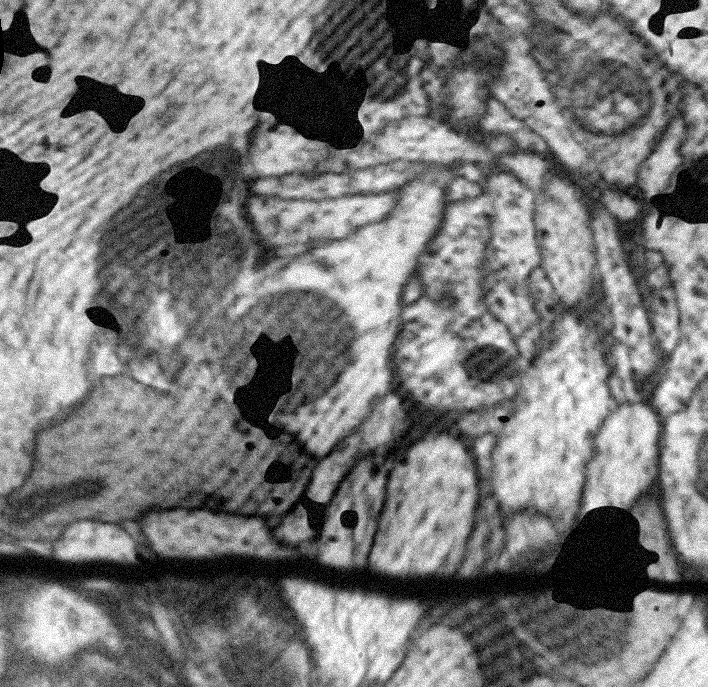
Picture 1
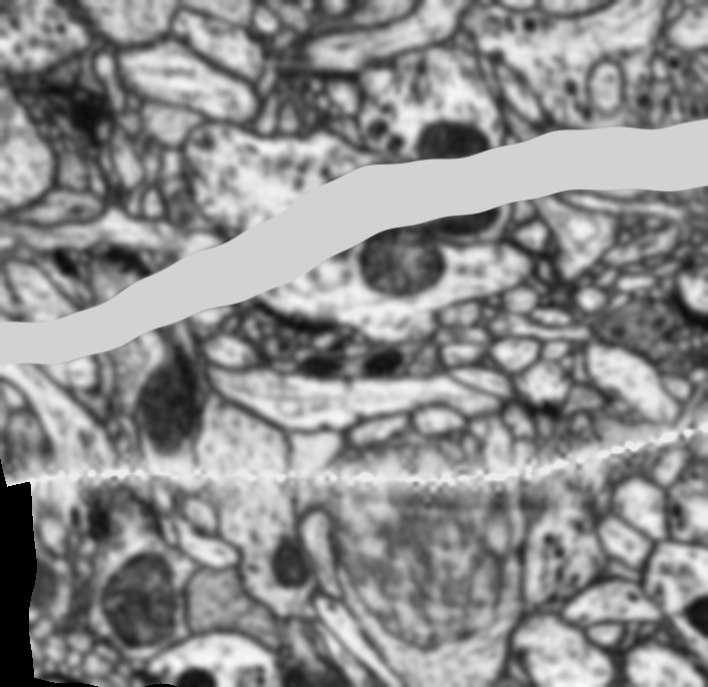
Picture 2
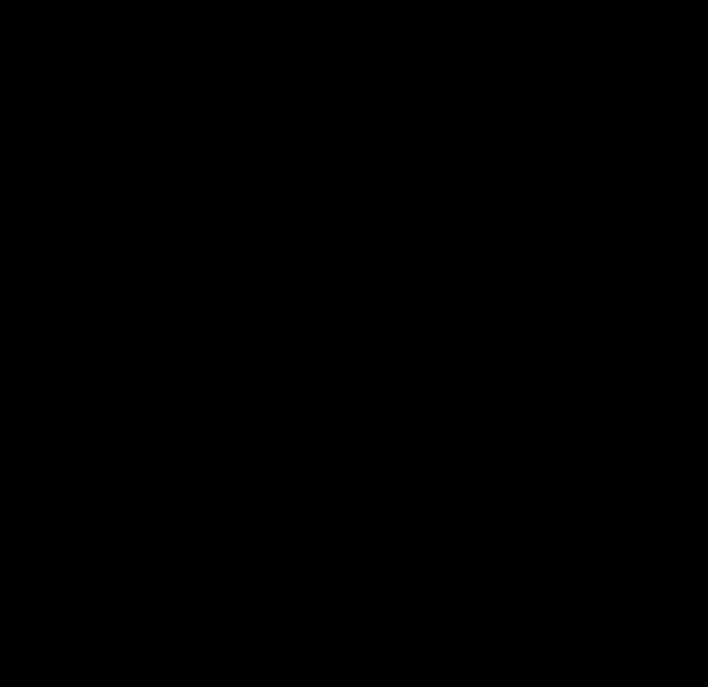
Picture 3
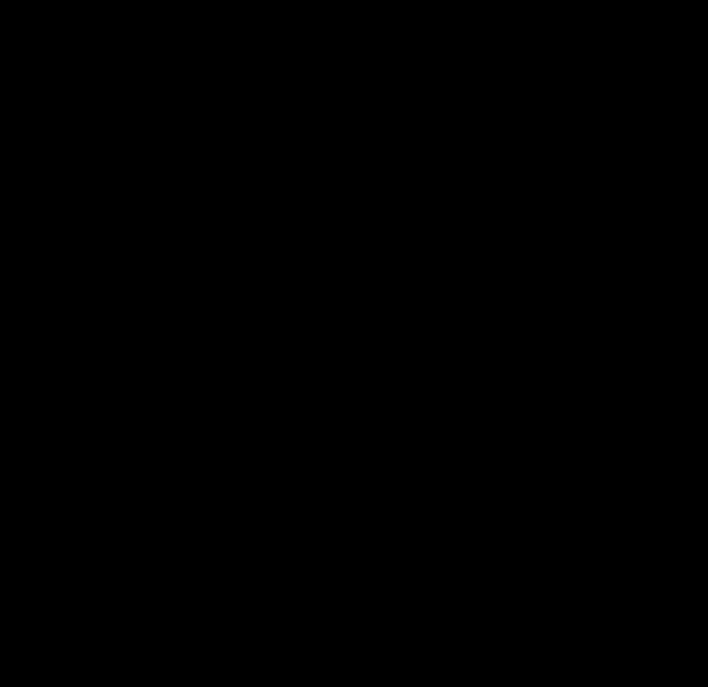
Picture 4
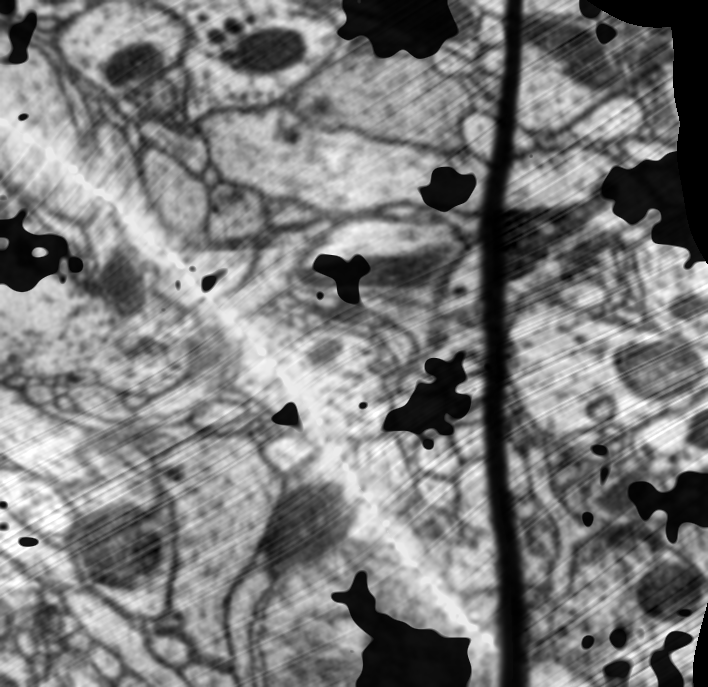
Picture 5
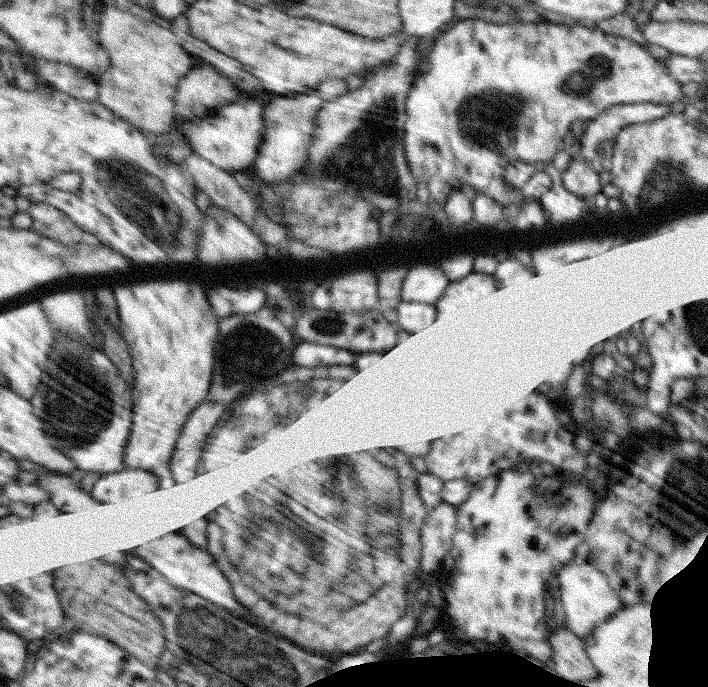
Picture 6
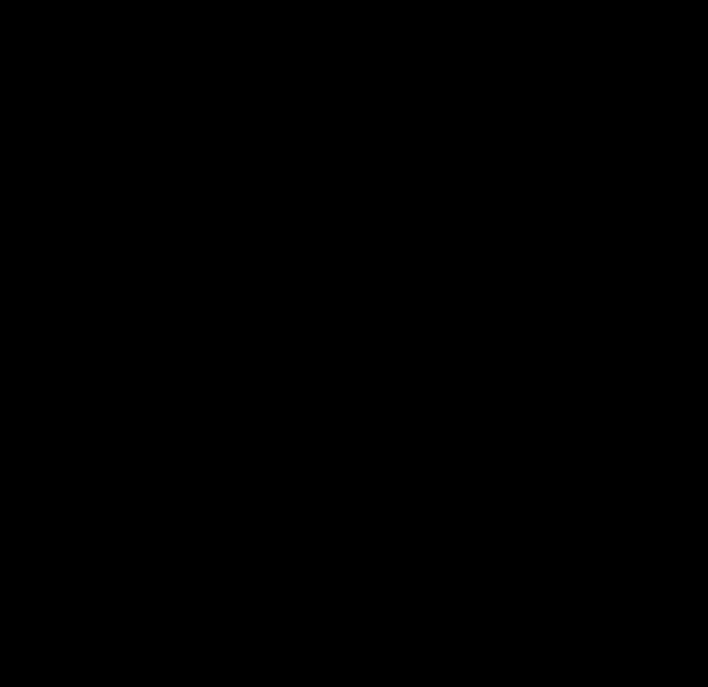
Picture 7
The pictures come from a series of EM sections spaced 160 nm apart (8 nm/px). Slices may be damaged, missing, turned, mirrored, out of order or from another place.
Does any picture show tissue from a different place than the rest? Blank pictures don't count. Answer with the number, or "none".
1

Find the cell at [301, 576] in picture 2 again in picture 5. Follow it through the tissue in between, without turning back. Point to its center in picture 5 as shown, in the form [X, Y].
[230, 503]

